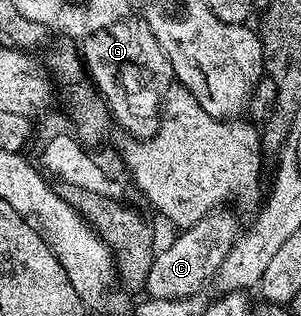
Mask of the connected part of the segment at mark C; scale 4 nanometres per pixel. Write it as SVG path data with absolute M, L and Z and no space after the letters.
M228 210L208 212L194 226L183 229L173 244L153 255L146 292L154 300L182 300L186 296L195 296L207 280L211 281L222 266L226 254L234 246L237 236L242 231L242 224L236 221L236 216Z

